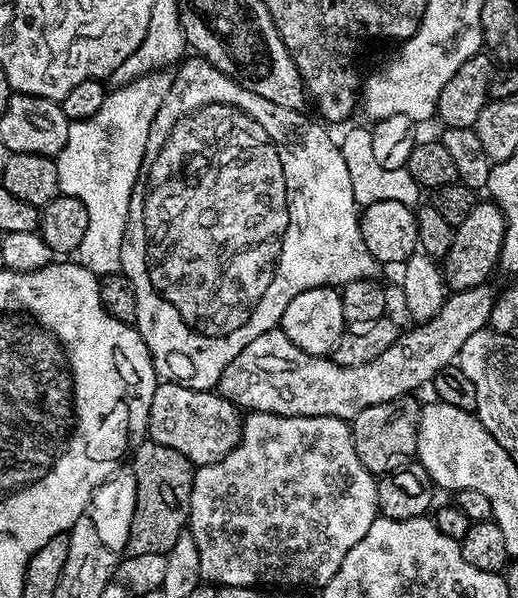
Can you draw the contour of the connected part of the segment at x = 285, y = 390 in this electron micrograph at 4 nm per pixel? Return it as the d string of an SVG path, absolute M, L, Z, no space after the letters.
M488 283L479 286L458 289L450 293L439 310L439 314L435 314L430 320L418 323L417 328L413 328L410 332L402 331L395 342L391 342L391 346L387 346L387 350L383 350L383 354L379 354L379 358L375 358L375 362L367 362L363 366L342 366L337 364L329 356L312 356L307 354L307 350L299 350L299 346L295 346L295 342L291 342L291 338L287 338L287 334L280 330L264 332L259 334L259 338L255 338L255 342L247 342L247 346L243 346L243 350L239 350L239 355L233 359L227 370L223 370L221 380L217 383L216 391L225 399L230 400L232 404L237 405L238 409L248 410L249 412L270 412L271 414L279 414L280 416L334 416L340 420L349 422L354 416L357 416L363 410L367 410L367 406L379 406L379 402L391 402L400 396L408 396L416 393L416 388L421 388L425 383L430 383L431 372L429 376L429 344L453 344L452 346L460 346L463 342L467 342L472 334L478 333L479 330L488 327L490 314L496 304L497 294L494 293Z

